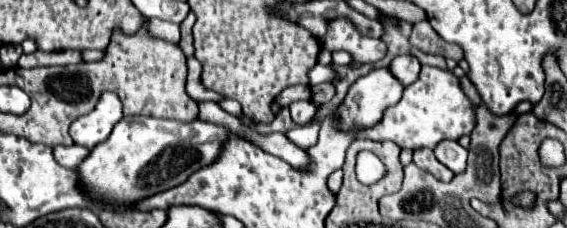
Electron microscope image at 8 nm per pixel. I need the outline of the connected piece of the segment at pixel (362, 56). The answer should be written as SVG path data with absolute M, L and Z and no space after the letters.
M342 17L329 23L326 35L319 42L325 50L328 45L333 45L334 50L348 51L360 64L374 63L378 61L378 55L386 53L386 45L380 39L362 37L352 23Z

